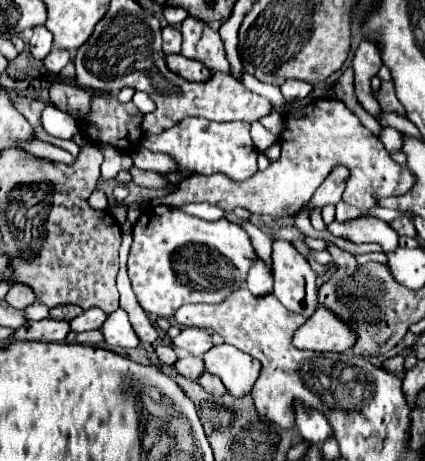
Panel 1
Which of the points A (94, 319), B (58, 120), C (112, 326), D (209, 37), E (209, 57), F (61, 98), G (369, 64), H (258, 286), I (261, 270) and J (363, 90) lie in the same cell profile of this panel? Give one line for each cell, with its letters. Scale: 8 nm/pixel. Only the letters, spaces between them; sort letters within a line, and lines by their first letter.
A
B
C
D E
F
G J
H I

